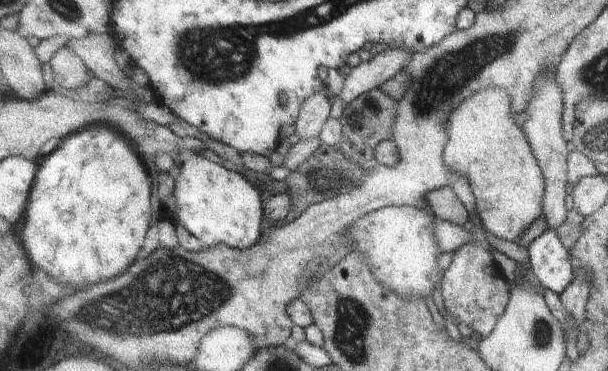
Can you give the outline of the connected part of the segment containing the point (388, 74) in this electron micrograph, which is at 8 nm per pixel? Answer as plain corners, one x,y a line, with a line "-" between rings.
390,48
376,53
370,61
362,61
357,67
351,68
339,98
349,104
358,96
381,87
383,83
405,70
412,61
412,56
410,50

